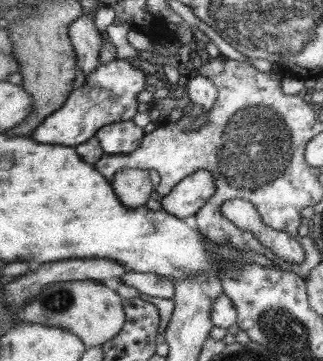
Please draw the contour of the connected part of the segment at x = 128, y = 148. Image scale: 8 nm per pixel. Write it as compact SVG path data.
M132 120L102 126L95 134L106 154L130 154L138 150L144 139L144 130Z

